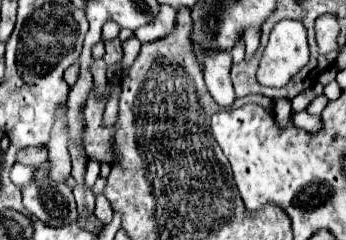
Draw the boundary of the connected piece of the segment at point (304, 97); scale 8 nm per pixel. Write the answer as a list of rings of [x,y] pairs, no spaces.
[[[319,82],[314,86],[304,90],[299,95],[297,95],[292,101],[291,106],[293,112],[297,113],[301,110],[305,110],[309,103],[318,95],[323,93],[324,86]]]

